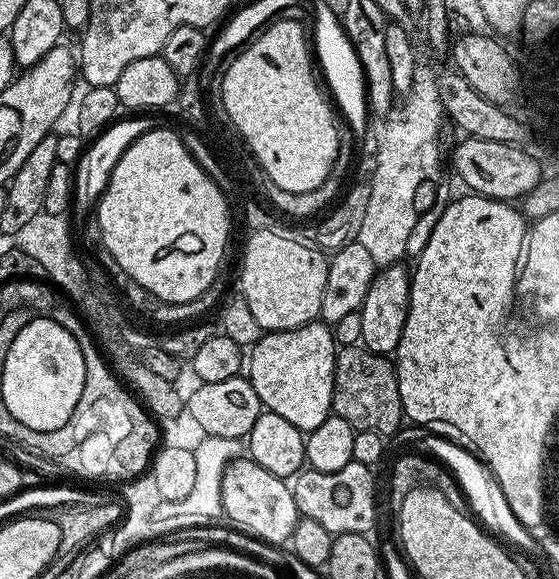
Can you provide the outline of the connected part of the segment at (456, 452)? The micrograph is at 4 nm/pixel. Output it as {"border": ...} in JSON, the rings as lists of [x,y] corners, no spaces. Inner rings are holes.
{"border":[[[442,434],[439,435],[429,436],[424,441],[422,450],[430,453],[438,462],[442,463],[455,476],[456,481],[461,485],[461,489],[465,489],[465,497],[471,502],[474,518],[488,532],[498,536],[500,540],[508,539],[517,550],[536,550],[536,536],[525,525],[521,525],[521,521],[517,521],[517,516],[513,514],[513,509],[509,509],[509,501],[505,501],[505,493],[501,493],[499,483],[488,471],[487,464],[479,458],[478,454],[472,453],[466,446],[460,445],[458,442],[456,442],[457,444],[450,443],[449,440],[442,439],[442,437],[447,437]]]}

